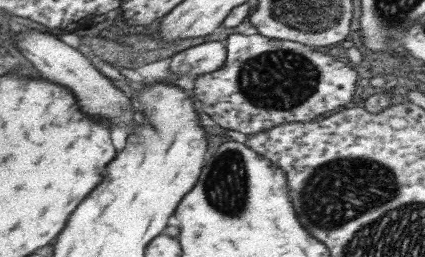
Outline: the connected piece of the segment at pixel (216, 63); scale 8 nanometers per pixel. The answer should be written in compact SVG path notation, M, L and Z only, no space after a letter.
M208 41L200 43L196 47L184 49L170 57L170 71L176 77L188 75L188 77L198 77L202 73L212 73L224 65L226 51L224 51L224 41Z

